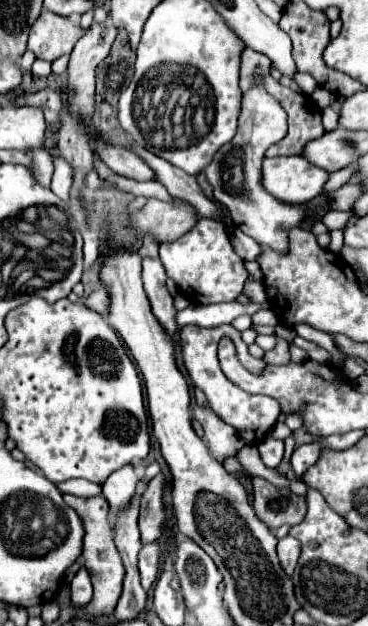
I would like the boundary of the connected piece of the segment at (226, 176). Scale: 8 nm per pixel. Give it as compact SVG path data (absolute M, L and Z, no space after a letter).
M257 76L251 88L241 98L239 110L239 126L227 146L221 146L213 156L213 162L205 168L205 176L213 186L213 198L227 206L233 224L251 236L259 244L267 244L277 252L287 252L289 240L287 230L301 224L305 212L299 206L279 202L271 194L267 194L261 186L261 162L265 158L265 150L285 138L287 134L287 114L283 106L265 90L263 76Z

